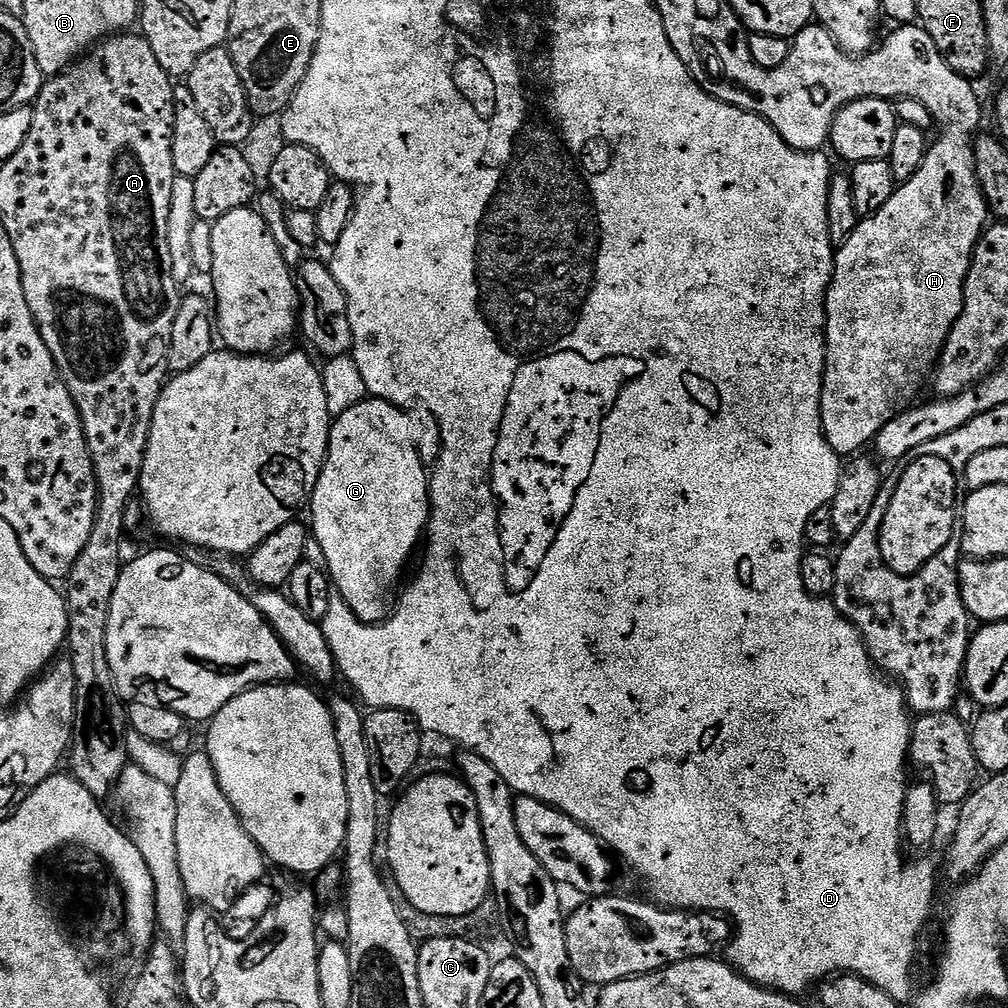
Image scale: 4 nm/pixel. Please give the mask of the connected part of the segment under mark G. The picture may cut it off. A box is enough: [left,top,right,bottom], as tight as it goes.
[310,398,429,624]

